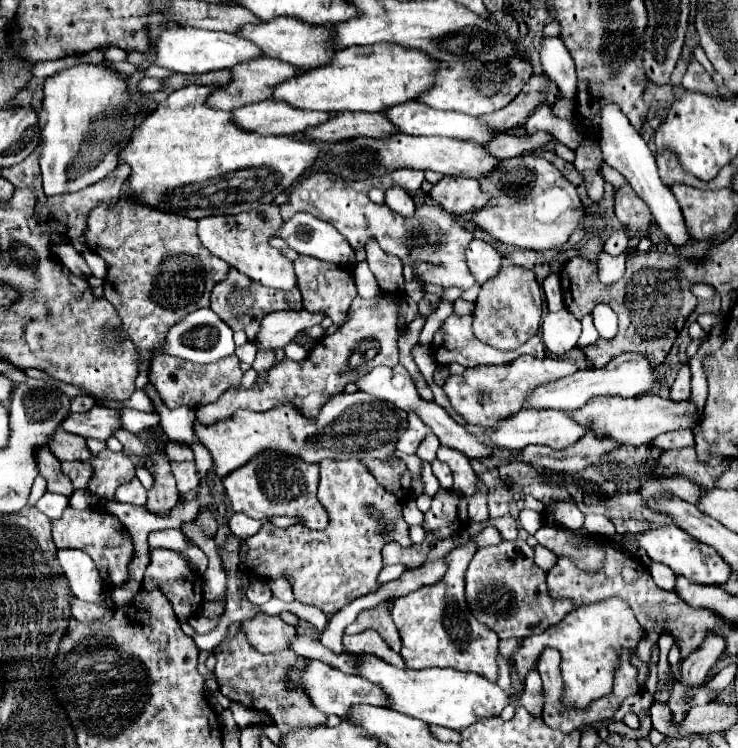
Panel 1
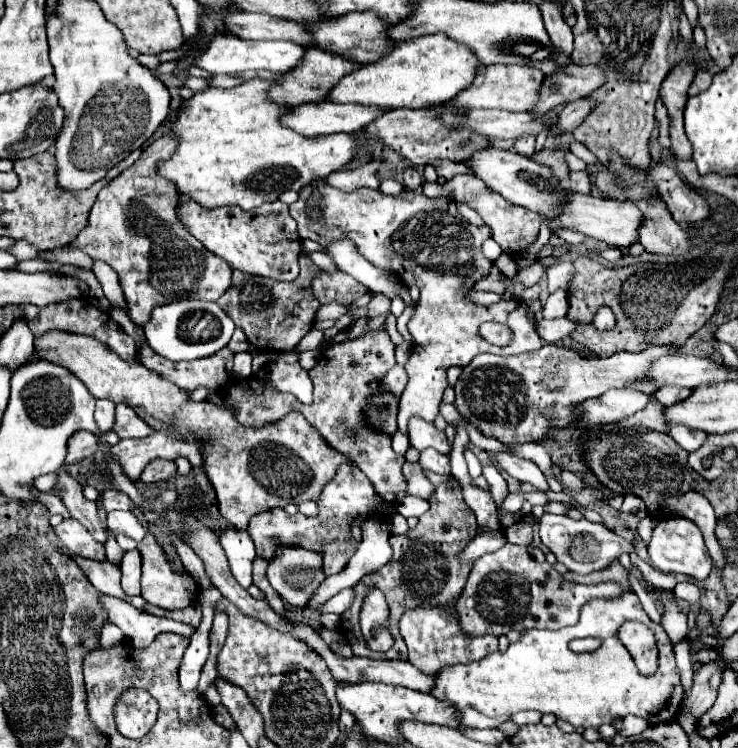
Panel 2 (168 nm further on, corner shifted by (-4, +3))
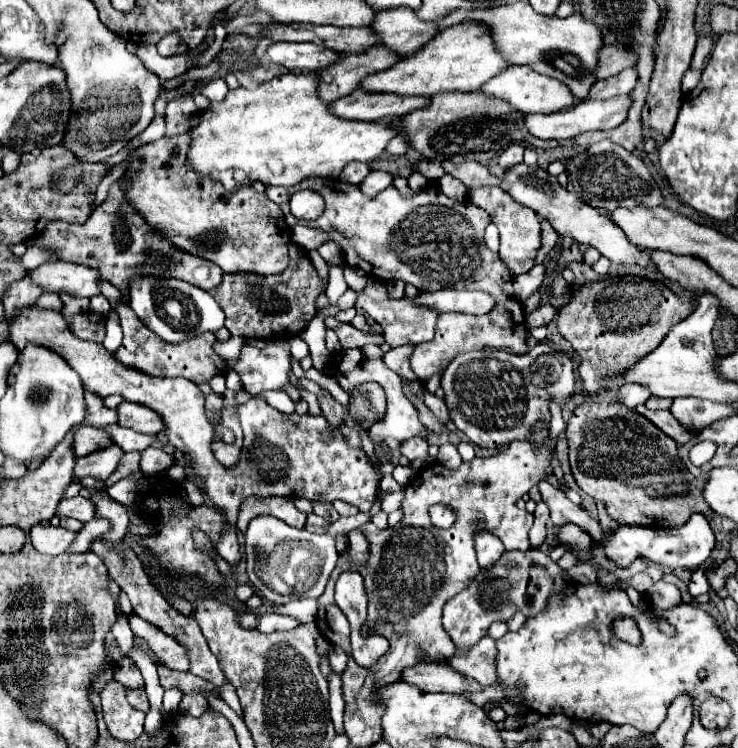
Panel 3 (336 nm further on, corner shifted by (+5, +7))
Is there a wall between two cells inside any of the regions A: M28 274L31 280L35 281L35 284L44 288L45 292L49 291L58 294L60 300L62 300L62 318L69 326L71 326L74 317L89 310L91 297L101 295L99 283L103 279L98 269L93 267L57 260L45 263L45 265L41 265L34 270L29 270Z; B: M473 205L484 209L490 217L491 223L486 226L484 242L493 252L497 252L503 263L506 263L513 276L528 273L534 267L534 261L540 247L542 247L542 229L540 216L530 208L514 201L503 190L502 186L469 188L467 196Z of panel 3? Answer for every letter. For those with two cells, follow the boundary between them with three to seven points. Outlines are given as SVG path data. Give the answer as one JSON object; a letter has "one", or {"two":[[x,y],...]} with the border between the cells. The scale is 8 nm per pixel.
{"A":{"two":[[57,293],[59,291],[67,291],[71,295],[89,298]]},"B":{"two":[[491,223],[498,229],[497,252]]}}

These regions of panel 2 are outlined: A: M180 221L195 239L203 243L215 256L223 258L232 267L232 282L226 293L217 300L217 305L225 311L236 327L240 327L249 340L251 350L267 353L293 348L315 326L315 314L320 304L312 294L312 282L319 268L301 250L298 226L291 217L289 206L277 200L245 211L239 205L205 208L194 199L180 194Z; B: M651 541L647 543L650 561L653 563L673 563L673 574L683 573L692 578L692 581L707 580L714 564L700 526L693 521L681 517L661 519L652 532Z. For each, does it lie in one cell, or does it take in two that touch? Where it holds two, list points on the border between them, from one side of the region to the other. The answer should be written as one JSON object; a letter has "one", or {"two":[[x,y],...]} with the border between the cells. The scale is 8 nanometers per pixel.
{"A":{"two":[[302,252],[298,257],[299,272],[292,280],[275,280],[237,268],[232,270]]},"B":"one"}

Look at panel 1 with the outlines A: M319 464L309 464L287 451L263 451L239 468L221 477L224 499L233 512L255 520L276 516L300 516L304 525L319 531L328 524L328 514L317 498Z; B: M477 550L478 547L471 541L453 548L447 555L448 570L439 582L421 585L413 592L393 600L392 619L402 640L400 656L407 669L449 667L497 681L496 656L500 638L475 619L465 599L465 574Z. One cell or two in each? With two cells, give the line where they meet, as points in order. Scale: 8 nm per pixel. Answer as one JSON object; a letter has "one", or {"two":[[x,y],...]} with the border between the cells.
{"A":"one","B":"one"}

